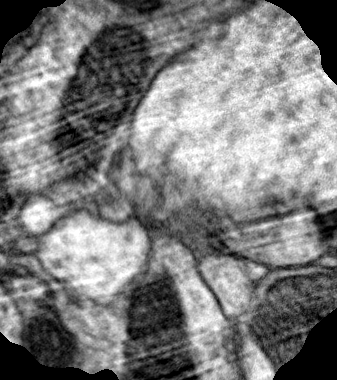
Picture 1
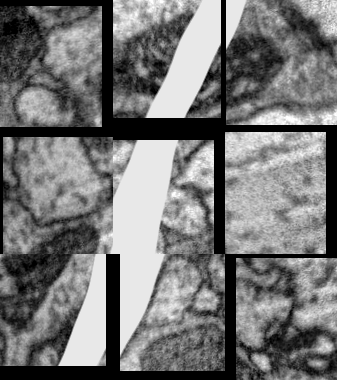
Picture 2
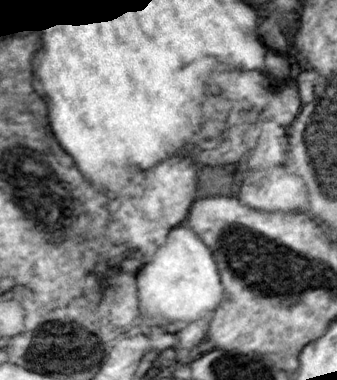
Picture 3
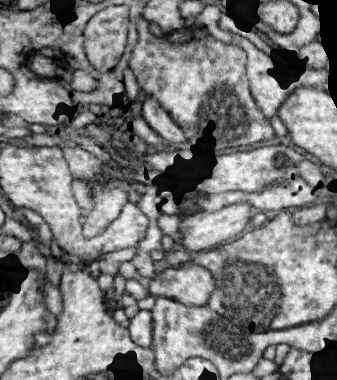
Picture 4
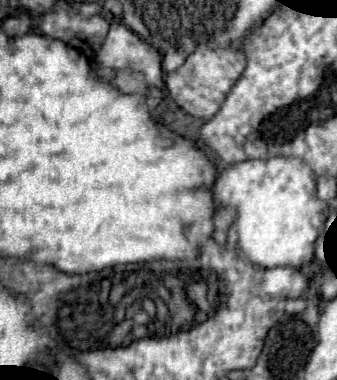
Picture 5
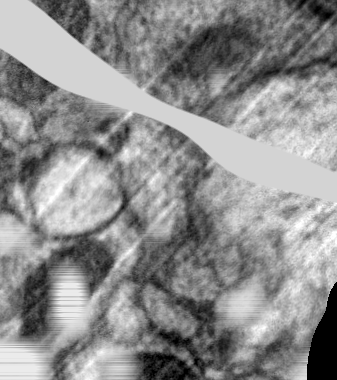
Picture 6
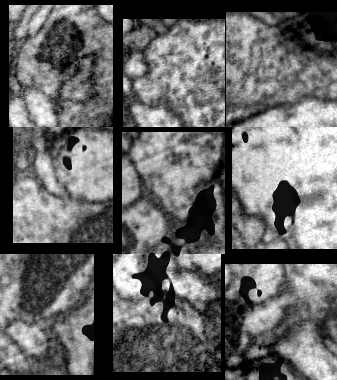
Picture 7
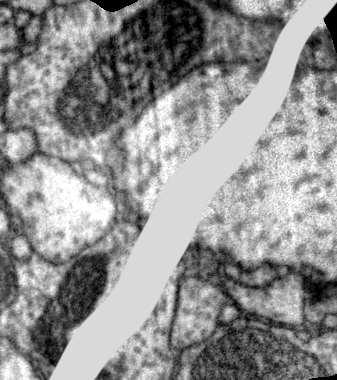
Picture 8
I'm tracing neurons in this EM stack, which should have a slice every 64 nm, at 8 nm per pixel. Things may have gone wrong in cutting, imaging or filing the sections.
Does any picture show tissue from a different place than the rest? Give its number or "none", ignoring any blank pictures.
4

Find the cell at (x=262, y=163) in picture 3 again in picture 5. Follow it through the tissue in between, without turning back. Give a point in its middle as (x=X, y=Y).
(x=172, y=59)

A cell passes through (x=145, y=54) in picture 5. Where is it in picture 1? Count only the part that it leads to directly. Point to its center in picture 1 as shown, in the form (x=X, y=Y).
(x=296, y=241)

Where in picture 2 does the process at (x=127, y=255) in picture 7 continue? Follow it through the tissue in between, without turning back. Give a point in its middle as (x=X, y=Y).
(x=179, y=283)

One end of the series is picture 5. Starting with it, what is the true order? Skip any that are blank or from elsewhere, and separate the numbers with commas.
5, 8, 1, 2, 3, 6, 7

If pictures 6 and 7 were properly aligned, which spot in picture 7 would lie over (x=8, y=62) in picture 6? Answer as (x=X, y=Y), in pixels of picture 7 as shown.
(x=29, y=43)

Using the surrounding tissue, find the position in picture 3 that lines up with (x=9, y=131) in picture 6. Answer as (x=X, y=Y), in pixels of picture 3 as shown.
(x=136, y=356)

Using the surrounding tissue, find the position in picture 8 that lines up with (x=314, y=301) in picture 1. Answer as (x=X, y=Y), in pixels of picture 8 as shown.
(x=270, y=365)

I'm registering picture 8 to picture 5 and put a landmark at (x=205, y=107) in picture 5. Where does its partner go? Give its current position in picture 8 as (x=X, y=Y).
(x=186, y=289)

